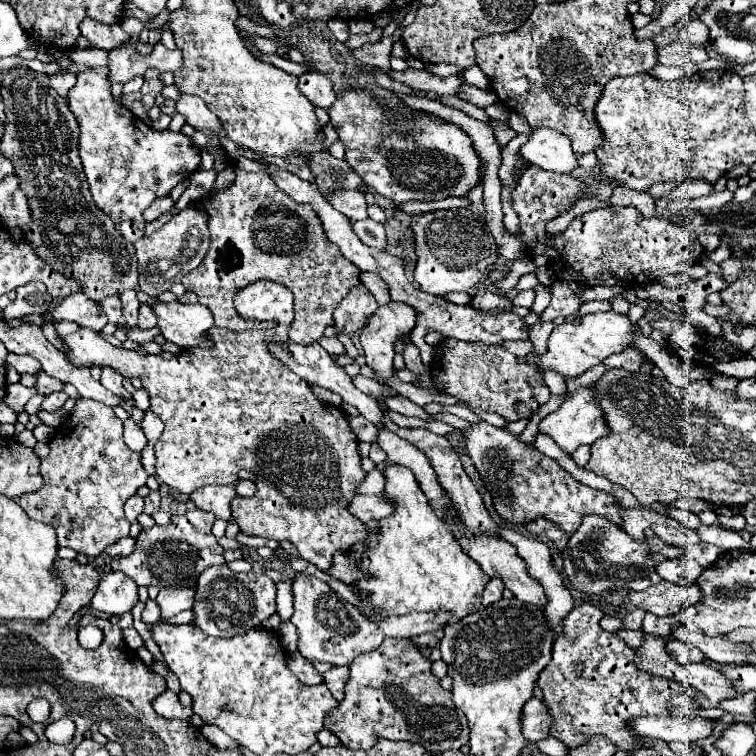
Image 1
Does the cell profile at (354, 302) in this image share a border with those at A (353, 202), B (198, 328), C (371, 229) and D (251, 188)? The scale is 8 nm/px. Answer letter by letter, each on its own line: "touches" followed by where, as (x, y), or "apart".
A: apart
B: apart
C: apart
D: touches (340, 301)

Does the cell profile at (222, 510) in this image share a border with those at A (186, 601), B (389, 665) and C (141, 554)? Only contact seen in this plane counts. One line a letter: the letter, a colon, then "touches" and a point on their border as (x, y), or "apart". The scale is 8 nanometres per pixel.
A: apart
B: apart
C: touches (207, 512)

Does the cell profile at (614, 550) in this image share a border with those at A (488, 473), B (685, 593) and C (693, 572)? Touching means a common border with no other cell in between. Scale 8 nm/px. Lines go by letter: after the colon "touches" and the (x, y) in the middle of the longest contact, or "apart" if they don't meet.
A: touches (596, 514)
B: touches (645, 589)
C: touches (658, 573)

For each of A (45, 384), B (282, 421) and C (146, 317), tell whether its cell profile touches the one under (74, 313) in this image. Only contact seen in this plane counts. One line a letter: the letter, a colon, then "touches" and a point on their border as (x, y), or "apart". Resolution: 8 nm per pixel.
A: apart
B: touches (89, 328)
C: apart

